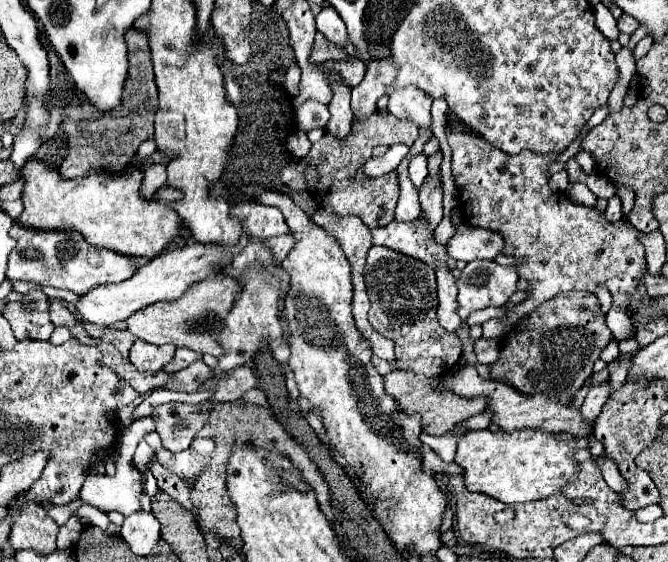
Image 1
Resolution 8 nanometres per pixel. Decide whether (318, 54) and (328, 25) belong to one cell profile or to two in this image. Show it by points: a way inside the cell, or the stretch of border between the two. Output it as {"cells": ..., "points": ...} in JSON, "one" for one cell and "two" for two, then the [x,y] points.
{"cells":"two","points":[[318,32],[323,33],[323,35],[325,35],[325,37],[329,39],[329,41],[332,41],[333,43],[340,45],[342,48],[346,48]]}

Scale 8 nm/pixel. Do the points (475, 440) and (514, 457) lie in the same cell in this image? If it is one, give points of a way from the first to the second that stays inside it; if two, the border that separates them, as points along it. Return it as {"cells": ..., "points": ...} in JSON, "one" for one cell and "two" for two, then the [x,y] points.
{"cells":"one","points":[[497,442]]}

